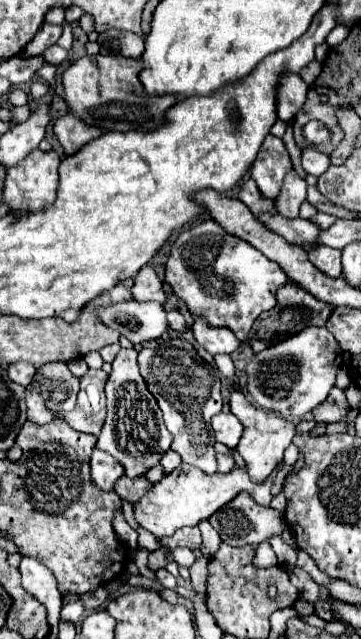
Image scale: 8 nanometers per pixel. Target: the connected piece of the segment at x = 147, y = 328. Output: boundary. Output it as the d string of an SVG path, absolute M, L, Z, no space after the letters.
M123 301L109 307L99 307L97 315L105 325L119 331L135 345L149 339L159 339L169 329L167 313L163 305L155 301Z

